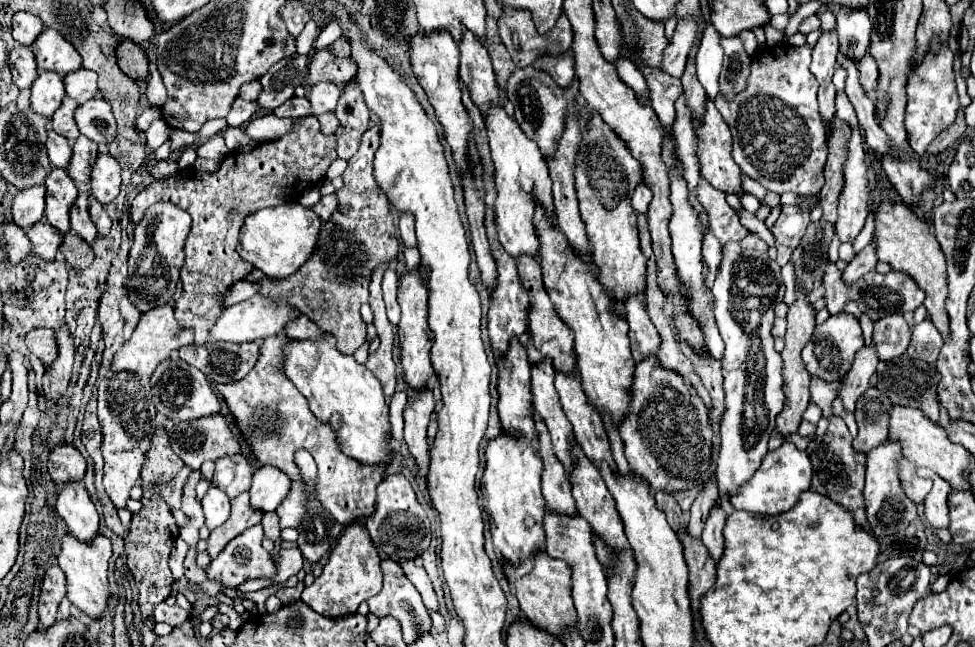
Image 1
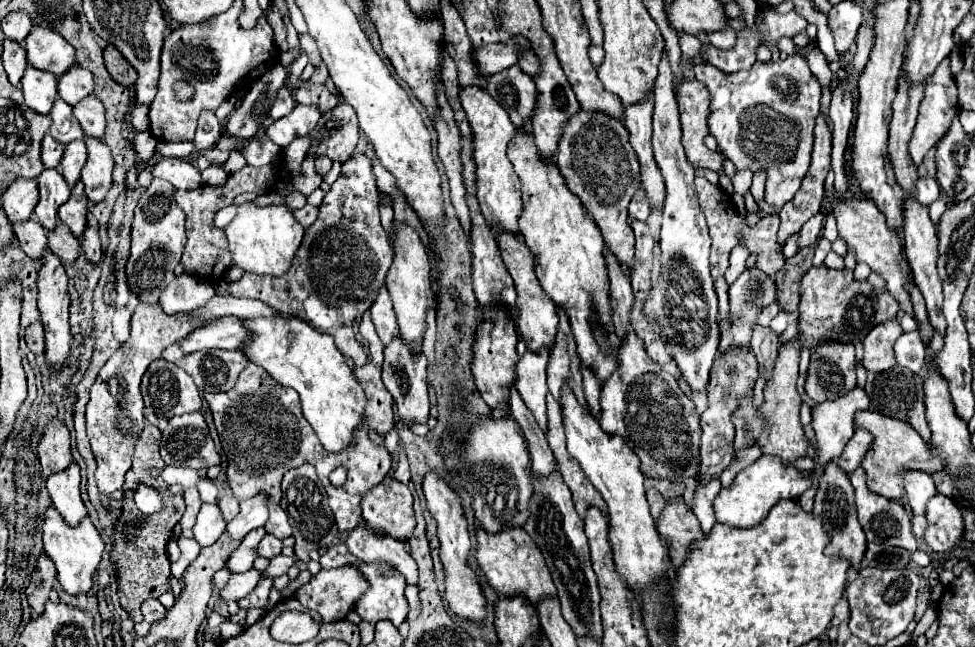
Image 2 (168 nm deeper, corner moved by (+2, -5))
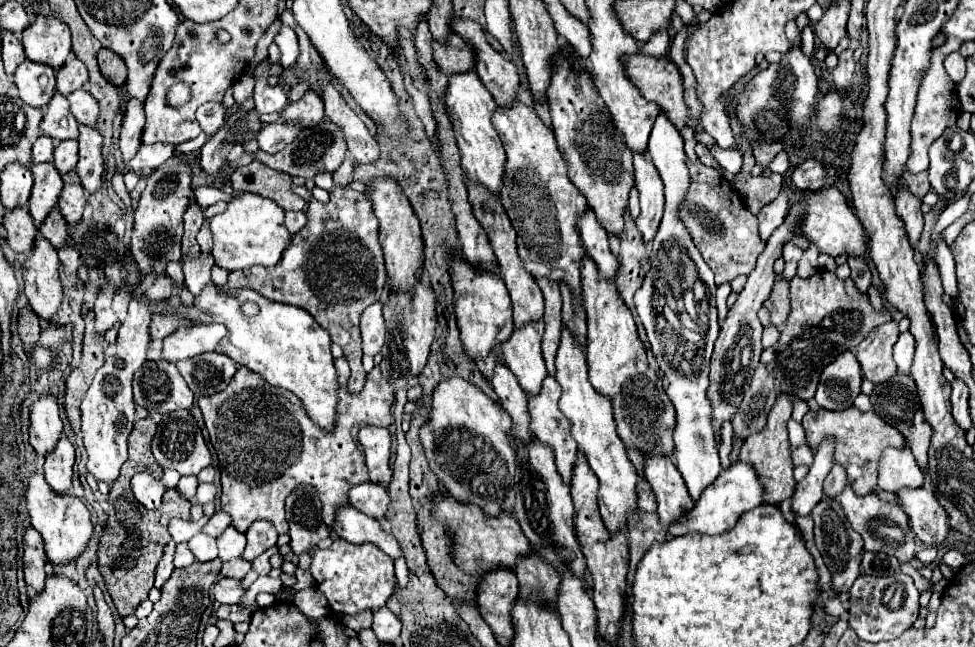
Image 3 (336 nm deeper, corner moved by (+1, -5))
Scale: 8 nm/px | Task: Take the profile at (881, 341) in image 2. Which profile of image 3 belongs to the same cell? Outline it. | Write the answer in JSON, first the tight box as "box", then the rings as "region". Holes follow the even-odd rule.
{"box":[856,320,898,384],"region":[[[890,320],[874,332],[870,332],[856,348],[856,358],[862,366],[862,374],[872,384],[882,384],[896,374],[896,364],[892,360],[892,346],[898,340],[898,322]]]}

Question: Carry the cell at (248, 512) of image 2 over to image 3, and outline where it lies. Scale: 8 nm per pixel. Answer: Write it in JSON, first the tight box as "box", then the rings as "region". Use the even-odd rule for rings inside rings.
{"box":[218,526,246,562],"region":[[[228,526],[224,530],[224,534],[218,538],[218,560],[228,562],[234,558],[240,558],[244,544],[246,544],[246,536],[242,532],[234,530],[232,526]]]}

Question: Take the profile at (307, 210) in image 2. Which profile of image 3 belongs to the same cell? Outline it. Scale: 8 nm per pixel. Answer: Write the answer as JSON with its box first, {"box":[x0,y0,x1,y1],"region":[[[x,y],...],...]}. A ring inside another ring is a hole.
{"box":[284,210,306,234],"region":[[[288,210],[286,218],[284,218],[284,224],[286,224],[286,228],[288,228],[290,234],[296,234],[306,224],[306,214],[304,212],[292,212],[292,210]]]}

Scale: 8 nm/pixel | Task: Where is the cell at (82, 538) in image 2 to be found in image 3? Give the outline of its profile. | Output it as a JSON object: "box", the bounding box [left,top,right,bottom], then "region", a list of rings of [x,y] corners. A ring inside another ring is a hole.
{"box":[24,474,92,564],"region":[[[32,474],[28,478],[24,498],[30,514],[30,524],[40,532],[50,562],[66,564],[68,560],[74,560],[78,554],[84,552],[92,536],[92,522],[90,512],[80,498],[76,498],[72,492],[54,492],[54,488],[50,488],[50,484],[44,480],[42,474]]]}

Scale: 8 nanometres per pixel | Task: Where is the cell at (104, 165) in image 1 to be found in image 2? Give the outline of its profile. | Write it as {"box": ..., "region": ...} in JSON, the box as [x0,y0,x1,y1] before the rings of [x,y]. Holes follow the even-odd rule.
{"box":[81,138,113,204],"region":[[[87,138],[87,150],[89,158],[81,172],[81,180],[85,184],[85,194],[89,202],[97,204],[105,200],[109,188],[113,186],[113,156],[109,148],[95,138]]]}

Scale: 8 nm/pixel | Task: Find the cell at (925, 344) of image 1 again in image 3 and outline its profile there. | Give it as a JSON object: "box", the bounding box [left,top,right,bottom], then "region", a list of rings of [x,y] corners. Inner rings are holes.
{"box":[894,332,914,374],"region":[[[902,332],[898,342],[894,344],[894,360],[898,364],[900,374],[908,374],[914,358],[914,336],[910,332]]]}

